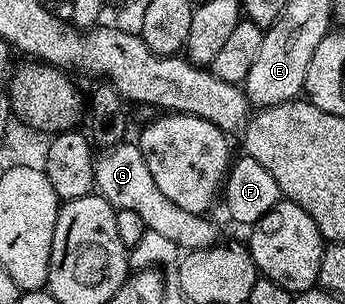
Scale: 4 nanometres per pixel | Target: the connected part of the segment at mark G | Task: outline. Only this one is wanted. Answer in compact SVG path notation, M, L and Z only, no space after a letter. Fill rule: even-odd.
M125 139L118 145L107 146L101 152L104 154L95 158L92 166L95 192L105 197L115 210L135 211L142 218L145 229L158 231L165 239L170 239L177 250L205 249L217 244L216 225L211 216L182 211L178 203L170 203L170 199L162 195L158 183L154 183L154 175L150 175L150 167L146 167L139 144L132 142L131 145L130 141Z

